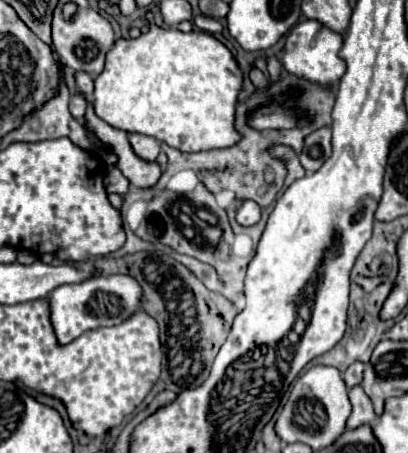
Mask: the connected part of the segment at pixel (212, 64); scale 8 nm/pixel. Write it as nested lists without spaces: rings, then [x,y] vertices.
[[[151,25],[147,33],[141,33],[137,39],[119,37],[105,57],[105,67],[101,75],[95,75],[93,107],[95,113],[109,123],[111,127],[123,129],[129,135],[141,133],[155,137],[157,141],[167,143],[179,151],[207,151],[231,147],[239,141],[239,135],[233,127],[235,99],[241,91],[243,75],[231,55],[231,51],[205,31],[181,33],[179,29]]]

